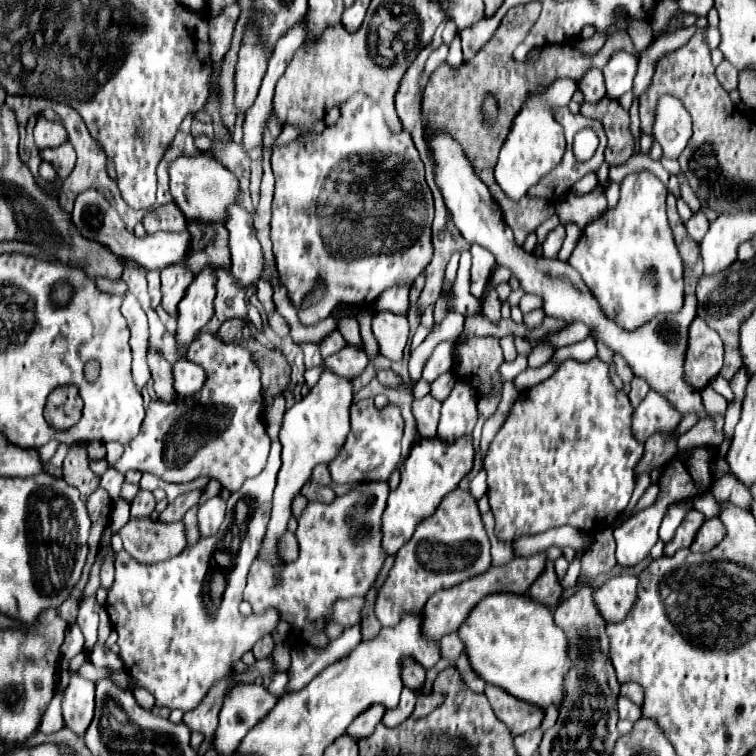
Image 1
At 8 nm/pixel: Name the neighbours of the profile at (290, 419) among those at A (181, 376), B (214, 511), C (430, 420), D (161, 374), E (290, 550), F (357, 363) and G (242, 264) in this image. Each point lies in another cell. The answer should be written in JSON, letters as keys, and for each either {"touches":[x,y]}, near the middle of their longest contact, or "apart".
{"A":"apart","B":"apart","C":"apart","D":"apart","E":{"touches":[277,548]},"F":{"touches":[337,374]},"G":"apart"}

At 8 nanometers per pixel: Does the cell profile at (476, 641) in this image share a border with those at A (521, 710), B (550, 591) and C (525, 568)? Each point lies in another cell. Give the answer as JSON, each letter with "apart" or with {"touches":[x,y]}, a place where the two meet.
{"A":{"touches":[515,697]},"B":{"touches":[539,602]},"C":{"touches":[486,596]}}

